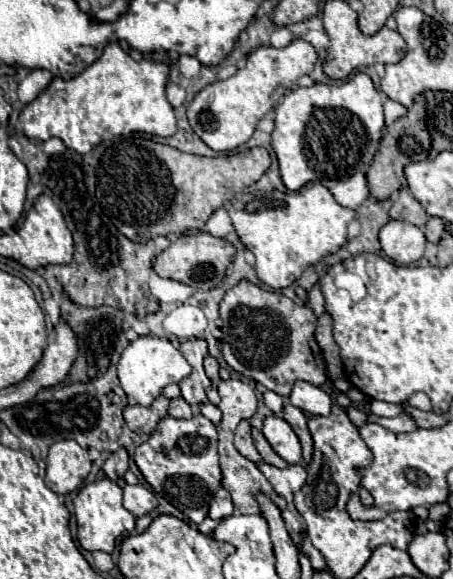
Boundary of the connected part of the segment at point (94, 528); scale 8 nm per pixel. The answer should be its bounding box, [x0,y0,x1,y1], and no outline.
[73,478,135,552]

